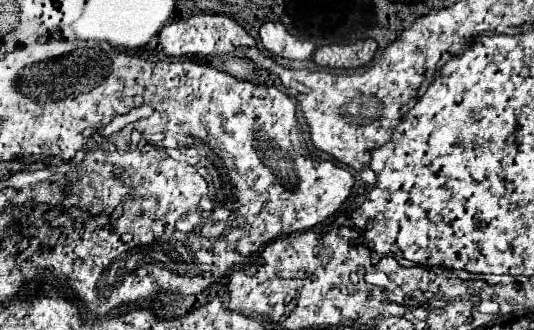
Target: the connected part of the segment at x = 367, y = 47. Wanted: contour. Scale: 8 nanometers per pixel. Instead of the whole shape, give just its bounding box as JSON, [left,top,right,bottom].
[313,40,377,70]

